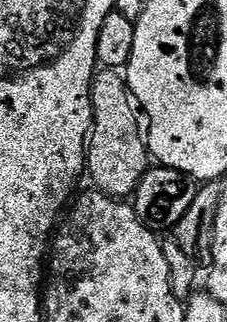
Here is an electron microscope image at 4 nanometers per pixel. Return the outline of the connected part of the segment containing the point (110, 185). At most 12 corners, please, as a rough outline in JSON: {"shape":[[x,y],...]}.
{"shape":[[126,76],[91,89],[87,175],[124,200],[151,166]]}

